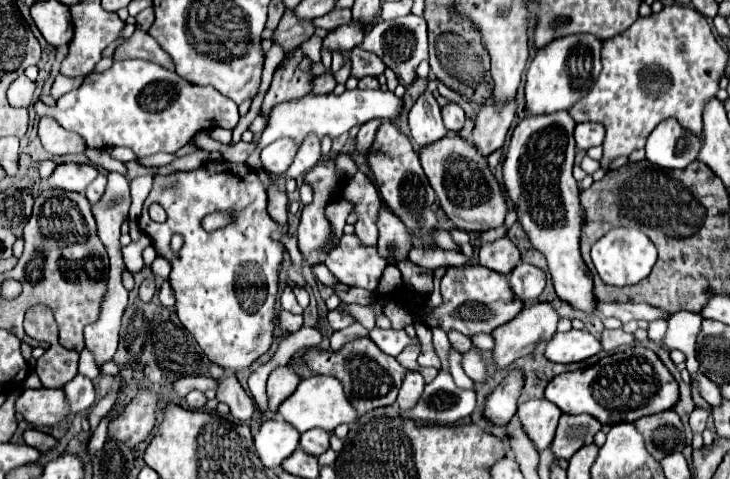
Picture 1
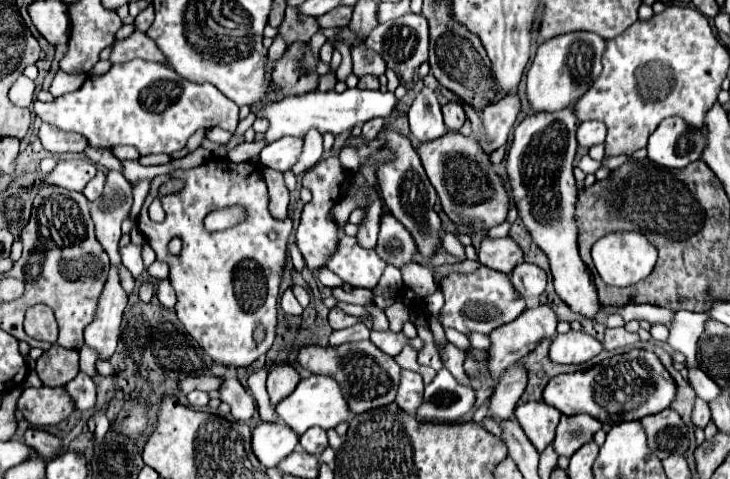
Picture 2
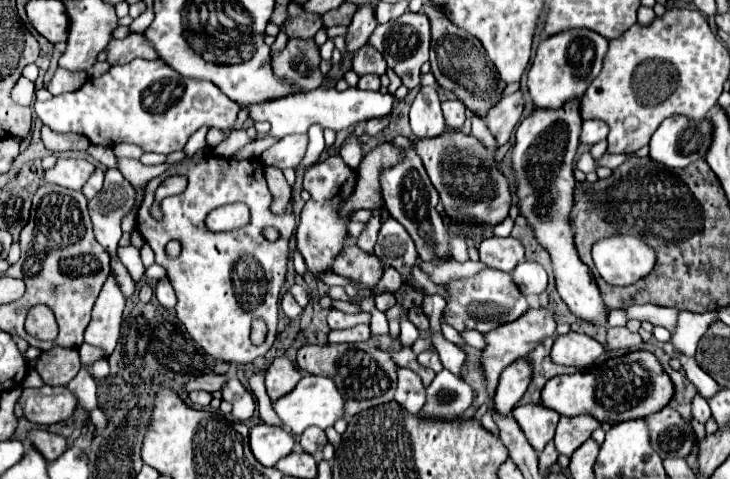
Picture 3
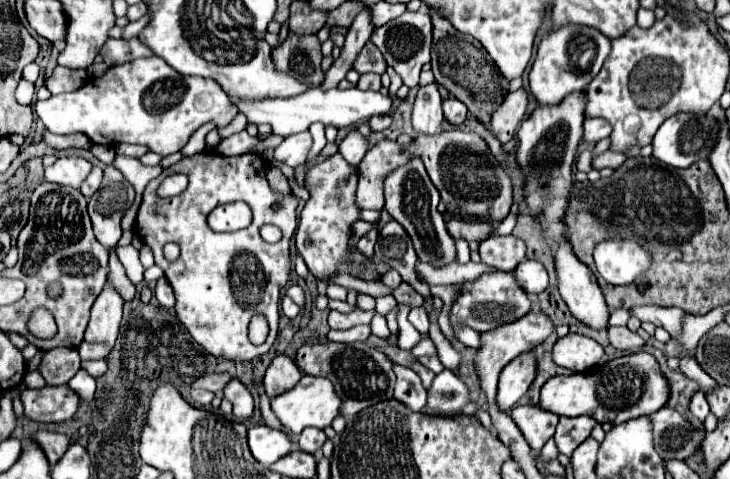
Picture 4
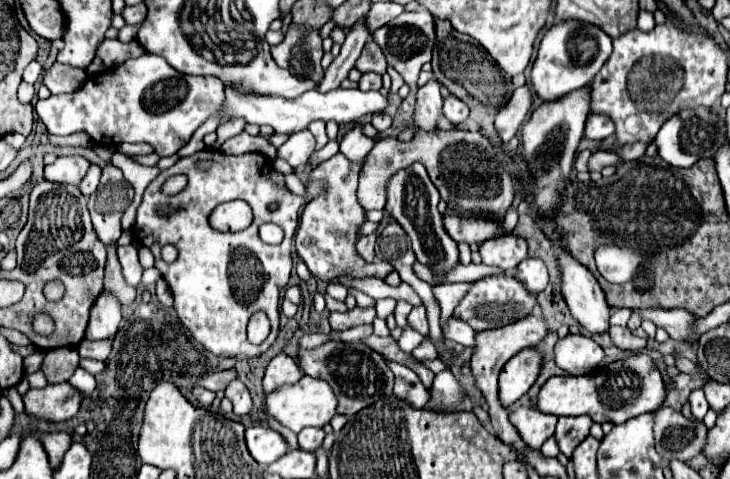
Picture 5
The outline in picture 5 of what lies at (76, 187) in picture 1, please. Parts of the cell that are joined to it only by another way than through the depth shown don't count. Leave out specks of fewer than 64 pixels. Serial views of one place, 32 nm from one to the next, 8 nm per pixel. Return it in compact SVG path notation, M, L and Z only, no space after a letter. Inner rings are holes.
M62 156L62 158L56 158L54 164L44 168L44 176L48 182L80 186L80 180L84 180L88 168L90 168L90 162L82 156Z

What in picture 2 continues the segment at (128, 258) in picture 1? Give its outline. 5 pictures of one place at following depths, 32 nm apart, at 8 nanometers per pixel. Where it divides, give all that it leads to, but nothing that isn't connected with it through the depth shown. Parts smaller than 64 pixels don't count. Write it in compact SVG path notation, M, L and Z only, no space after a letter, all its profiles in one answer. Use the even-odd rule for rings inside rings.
M146 238L142 240L142 244L128 244L126 248L120 248L122 254L122 264L132 272L134 278L138 278L144 272L144 264L142 264L142 248L146 246Z

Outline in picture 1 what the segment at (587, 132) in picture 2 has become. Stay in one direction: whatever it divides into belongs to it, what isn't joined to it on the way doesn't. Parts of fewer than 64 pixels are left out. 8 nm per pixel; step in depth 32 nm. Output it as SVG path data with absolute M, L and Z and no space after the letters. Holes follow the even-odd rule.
M598 122L576 124L574 140L576 140L576 146L582 150L588 150L592 146L600 146L604 140L604 128Z

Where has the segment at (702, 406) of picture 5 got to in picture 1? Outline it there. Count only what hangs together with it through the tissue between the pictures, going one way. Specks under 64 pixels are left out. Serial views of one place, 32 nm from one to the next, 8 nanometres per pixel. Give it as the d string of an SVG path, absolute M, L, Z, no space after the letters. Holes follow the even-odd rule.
M694 408L694 412L690 414L690 428L692 428L692 432L694 432L694 434L704 432L704 428L706 428L706 416L708 416L708 412L706 412L706 410Z

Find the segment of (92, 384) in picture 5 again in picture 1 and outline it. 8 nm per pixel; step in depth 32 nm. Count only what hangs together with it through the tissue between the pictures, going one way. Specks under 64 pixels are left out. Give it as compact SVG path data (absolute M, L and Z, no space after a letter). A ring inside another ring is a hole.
M74 376L68 384L64 384L64 394L70 406L70 412L80 412L88 410L94 406L94 386L86 376Z

